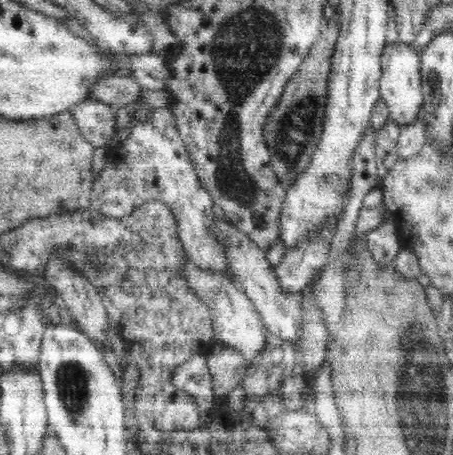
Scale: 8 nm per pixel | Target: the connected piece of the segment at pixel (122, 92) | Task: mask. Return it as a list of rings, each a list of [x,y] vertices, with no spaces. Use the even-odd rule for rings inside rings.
[[[115,73],[105,74],[93,84],[88,97],[118,109],[140,101],[141,90],[133,75],[118,77]]]

